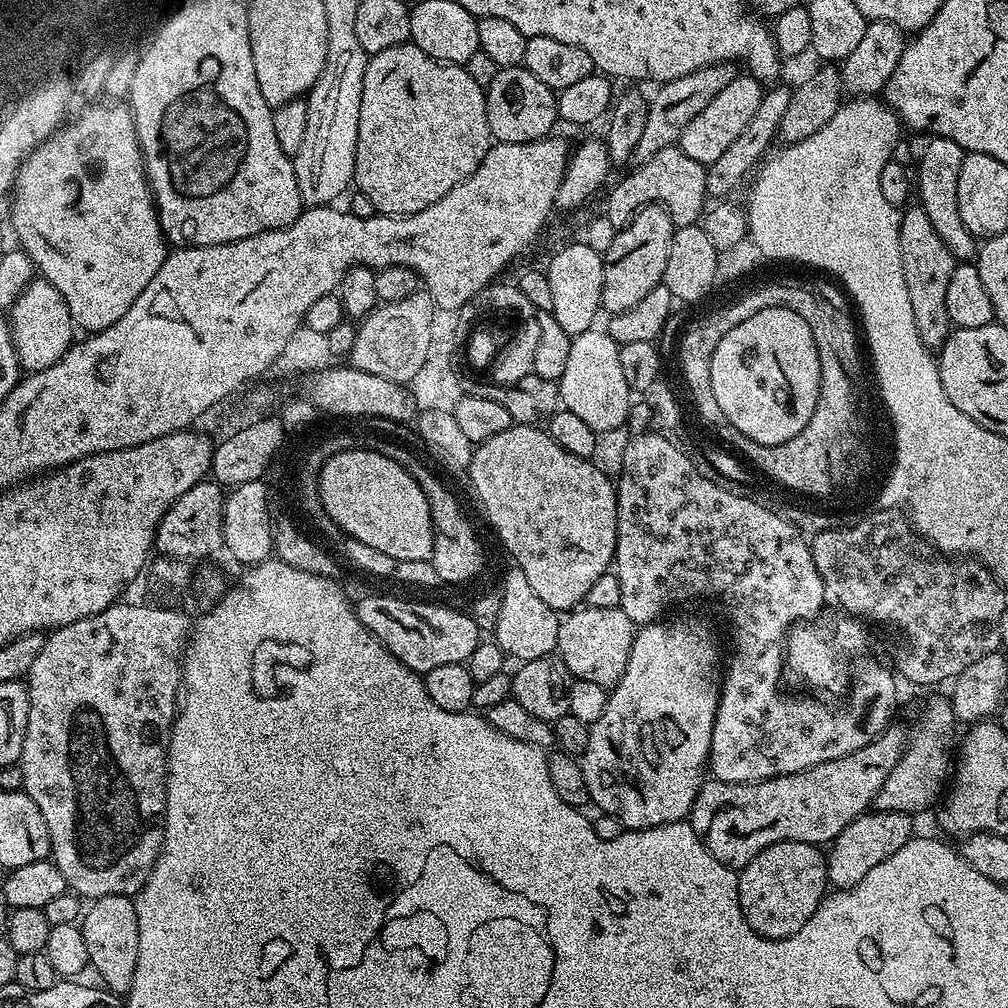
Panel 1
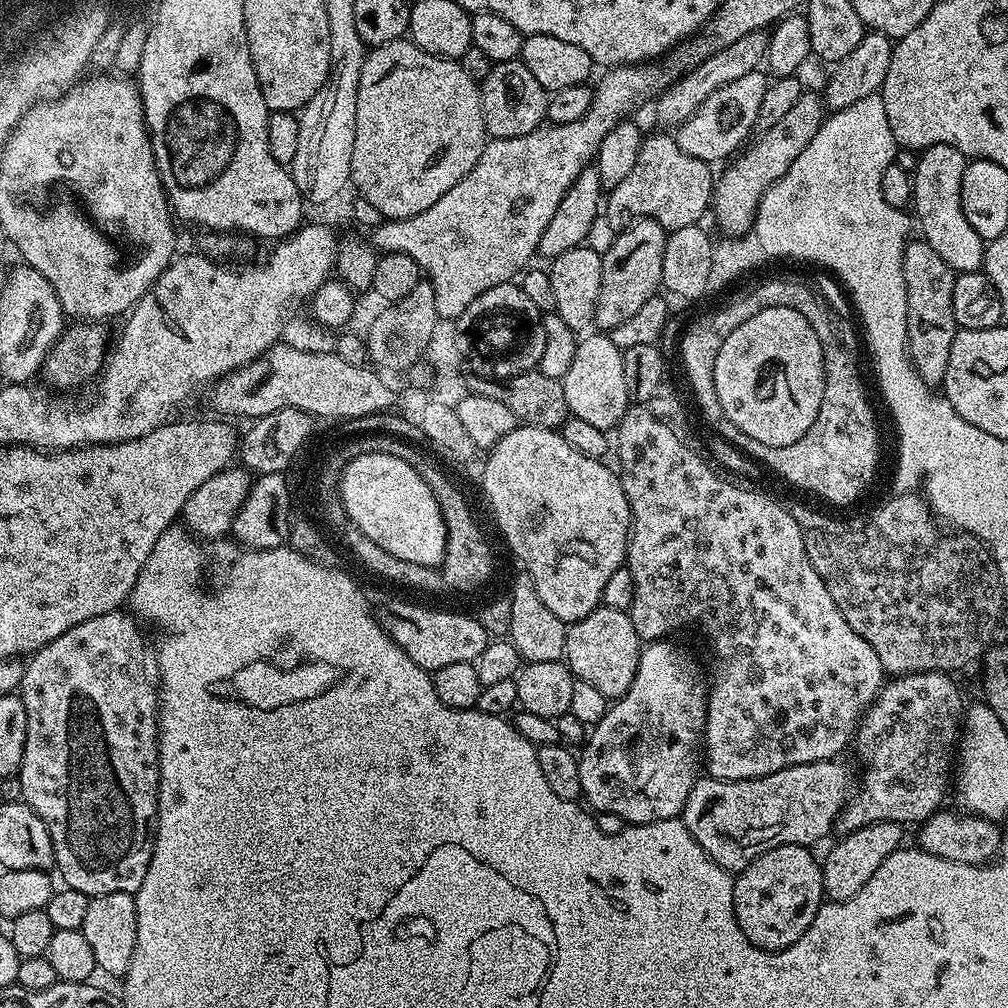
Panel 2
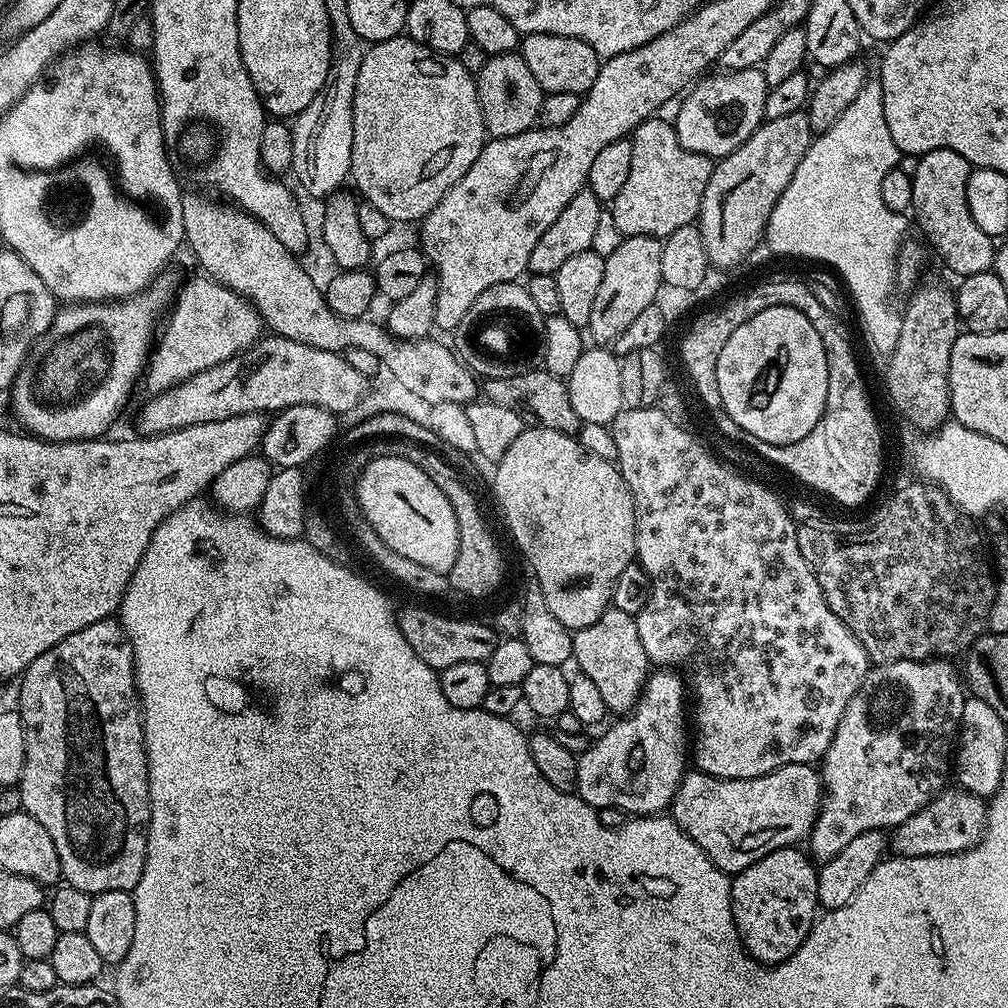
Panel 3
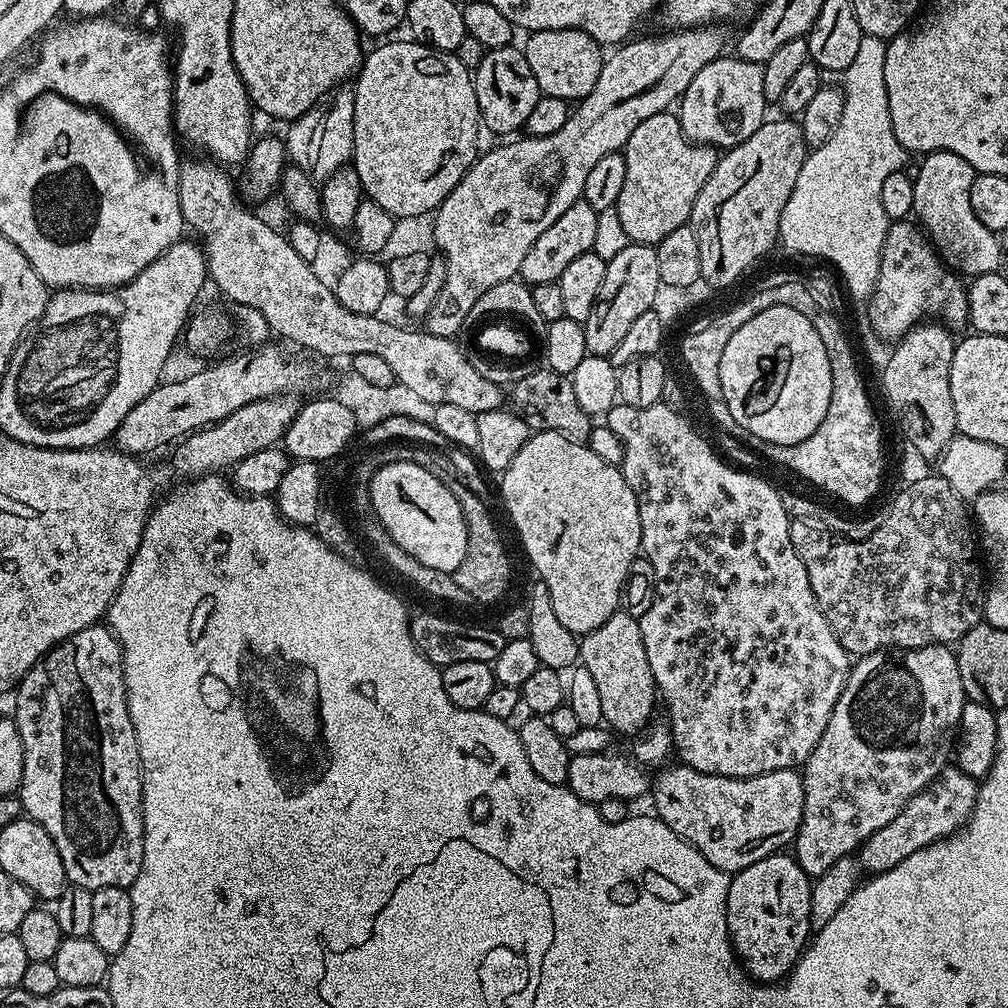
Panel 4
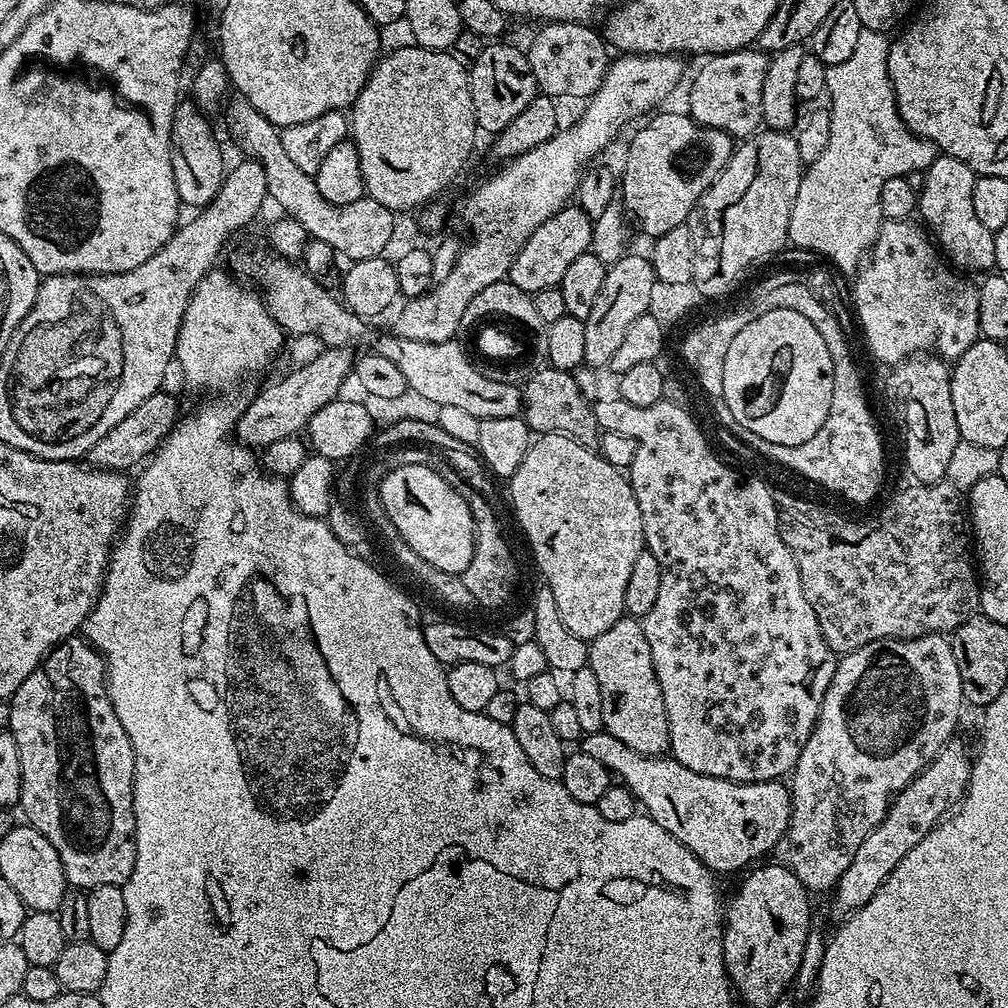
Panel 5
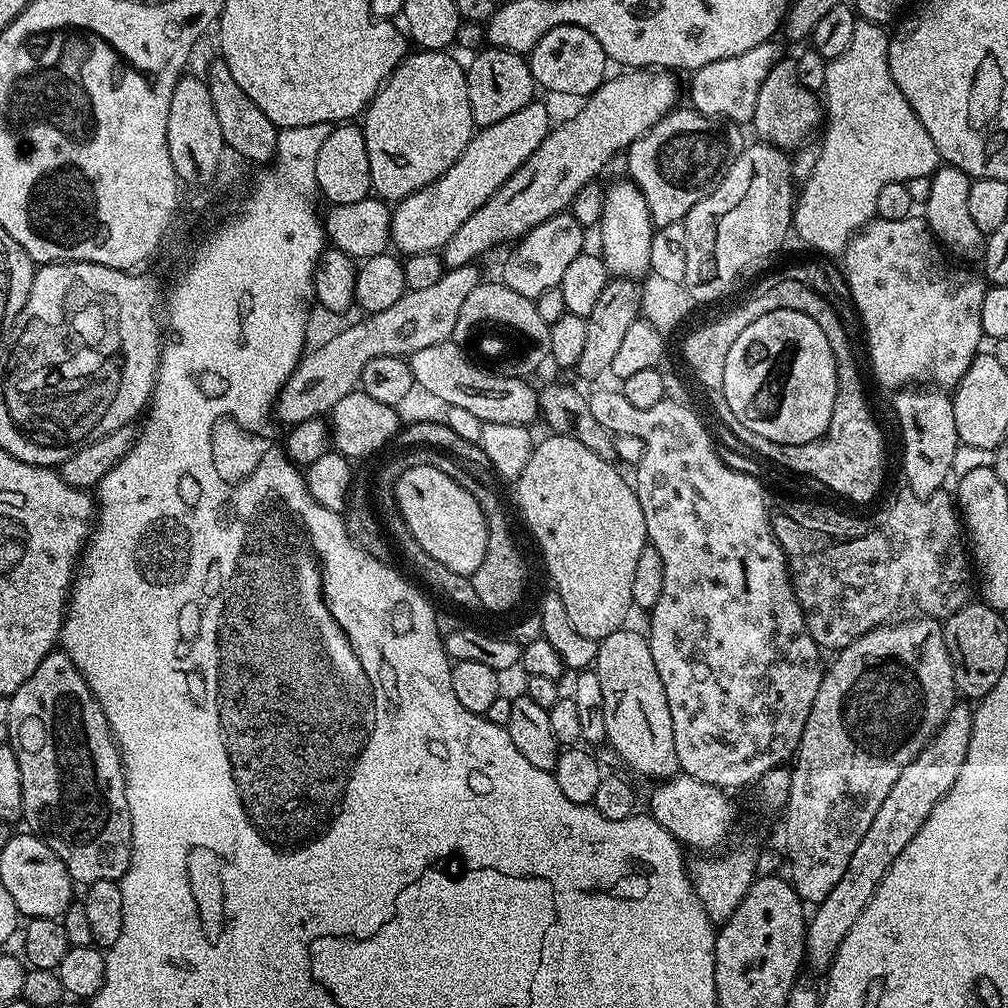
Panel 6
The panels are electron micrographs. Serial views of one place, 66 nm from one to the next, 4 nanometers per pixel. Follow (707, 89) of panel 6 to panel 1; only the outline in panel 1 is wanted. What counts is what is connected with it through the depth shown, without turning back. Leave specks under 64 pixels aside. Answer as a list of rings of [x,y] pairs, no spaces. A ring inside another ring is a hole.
[[[737,74],[730,82],[730,86],[725,86],[708,103],[706,110],[702,110],[702,114],[698,114],[698,118],[694,118],[694,122],[690,122],[686,130],[682,130],[678,147],[689,158],[694,158],[694,162],[705,166],[713,164],[734,143],[734,138],[738,138],[742,130],[746,130],[754,110],[758,110],[758,102],[762,102],[764,93],[761,81],[754,79],[750,74]]]

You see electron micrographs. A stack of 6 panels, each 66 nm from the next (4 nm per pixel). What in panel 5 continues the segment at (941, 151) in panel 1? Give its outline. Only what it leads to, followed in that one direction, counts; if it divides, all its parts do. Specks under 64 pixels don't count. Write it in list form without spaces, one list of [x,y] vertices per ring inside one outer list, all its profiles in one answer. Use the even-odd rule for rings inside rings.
[[[940,154],[924,172],[924,185],[918,190],[918,216],[921,216],[919,219],[923,227],[934,237],[948,263],[964,274],[984,274],[996,266],[993,232],[986,230],[986,226],[982,226],[974,215],[976,178],[976,173],[966,166],[966,162]]]

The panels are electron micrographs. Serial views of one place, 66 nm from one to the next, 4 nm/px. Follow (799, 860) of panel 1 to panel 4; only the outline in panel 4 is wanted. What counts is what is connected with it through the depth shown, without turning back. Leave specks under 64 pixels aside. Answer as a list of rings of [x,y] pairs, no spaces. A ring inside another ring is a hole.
[[[792,854],[764,857],[729,879],[726,902],[728,937],[732,939],[736,959],[744,965],[753,981],[779,982],[800,959],[813,931],[811,893],[812,880]]]

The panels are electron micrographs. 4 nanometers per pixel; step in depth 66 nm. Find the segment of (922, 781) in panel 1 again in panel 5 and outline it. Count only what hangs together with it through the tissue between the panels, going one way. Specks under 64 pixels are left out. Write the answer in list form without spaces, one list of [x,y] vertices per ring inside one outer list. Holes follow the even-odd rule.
[[[931,632],[925,636],[919,636],[913,640],[872,640],[866,646],[862,646],[853,652],[843,653],[836,665],[836,673],[826,690],[826,698],[822,698],[822,710],[816,719],[814,730],[810,738],[806,738],[806,746],[802,746],[802,754],[798,758],[795,768],[790,773],[790,791],[792,794],[792,813],[786,833],[788,842],[787,863],[793,874],[802,882],[809,893],[828,893],[835,889],[836,883],[846,874],[858,846],[866,842],[866,834],[882,822],[882,818],[888,812],[888,806],[892,803],[896,793],[912,781],[920,772],[923,772],[925,764],[929,764],[936,757],[938,750],[947,740],[953,739],[956,723],[960,720],[960,707],[965,707],[966,701],[962,694],[962,678],[958,674],[958,662],[954,658],[952,641],[947,635]]]

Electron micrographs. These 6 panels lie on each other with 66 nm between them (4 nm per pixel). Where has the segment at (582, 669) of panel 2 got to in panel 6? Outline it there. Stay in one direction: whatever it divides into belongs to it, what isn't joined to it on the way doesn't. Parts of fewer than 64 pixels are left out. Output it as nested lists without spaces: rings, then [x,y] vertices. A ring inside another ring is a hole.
[[[622,627],[596,645],[594,671],[598,683],[602,685],[602,714],[606,722],[604,739],[607,747],[618,757],[619,763],[633,768],[638,775],[672,777],[677,775],[680,763],[678,754],[674,754],[674,722],[670,722],[666,686],[662,686],[662,678],[658,678],[658,669],[654,666],[654,654],[650,654],[647,635],[643,631],[631,632],[630,628]]]

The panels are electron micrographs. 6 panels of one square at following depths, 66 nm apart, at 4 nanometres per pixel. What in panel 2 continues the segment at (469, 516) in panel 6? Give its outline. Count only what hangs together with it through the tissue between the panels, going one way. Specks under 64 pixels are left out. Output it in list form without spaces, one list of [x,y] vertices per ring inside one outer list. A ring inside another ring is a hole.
[[[362,454],[345,466],[339,494],[354,527],[387,553],[421,566],[439,569],[443,565],[448,527],[430,486],[414,466],[394,454]]]

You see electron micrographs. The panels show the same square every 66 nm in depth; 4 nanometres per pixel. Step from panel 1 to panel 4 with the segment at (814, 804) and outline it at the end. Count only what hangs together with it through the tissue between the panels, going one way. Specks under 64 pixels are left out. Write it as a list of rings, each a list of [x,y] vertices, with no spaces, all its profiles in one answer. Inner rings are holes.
[[[674,764],[674,766],[661,769],[657,775],[658,778],[653,781],[652,795],[654,794],[654,812],[660,817],[660,820],[666,822],[668,826],[682,839],[690,842],[704,858],[716,869],[729,874],[735,874],[746,869],[747,866],[753,865],[754,862],[761,861],[762,858],[770,855],[775,855],[778,851],[787,849],[784,848],[795,841],[800,823],[802,822],[802,810],[804,809],[804,778],[796,768],[783,768],[782,770],[772,771],[766,775],[750,776],[750,777],[732,777],[724,775],[702,774],[701,771],[694,770],[688,765]]]

